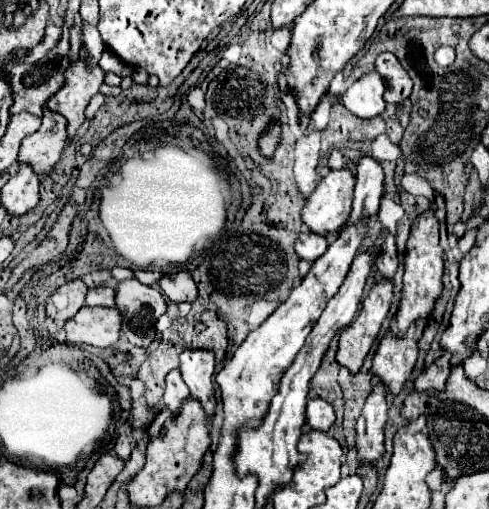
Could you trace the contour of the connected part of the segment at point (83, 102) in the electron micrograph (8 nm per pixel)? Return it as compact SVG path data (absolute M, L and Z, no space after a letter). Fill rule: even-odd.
M84 59L72 63L68 69L68 83L50 101L48 109L62 115L68 123L68 143L76 137L76 131L84 123L84 111L90 99L100 91L104 83L104 71L100 67L88 67Z

